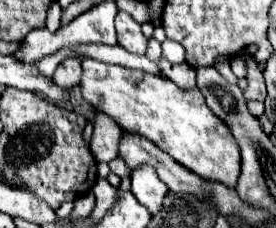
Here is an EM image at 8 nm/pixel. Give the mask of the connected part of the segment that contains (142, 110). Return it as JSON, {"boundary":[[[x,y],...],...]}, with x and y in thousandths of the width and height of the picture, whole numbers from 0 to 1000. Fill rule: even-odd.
{"boundary":[[[337,254],[301,263],[301,342],[286,377],[301,430],[351,491],[409,518],[446,570],[547,605],[547,623],[562,623],[634,711],[649,711],[699,763],[837,825],[851,816],[873,746],[866,658],[822,553],[808,553],[808,535],[793,535],[793,518],[757,491],[743,430],[714,386],[663,395],[612,342],[453,289],[380,281]]]}

